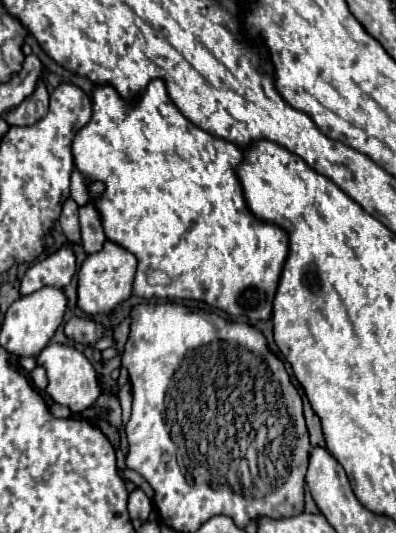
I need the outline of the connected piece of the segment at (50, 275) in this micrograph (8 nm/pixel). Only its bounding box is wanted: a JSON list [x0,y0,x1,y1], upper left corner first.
[21,248,77,294]

